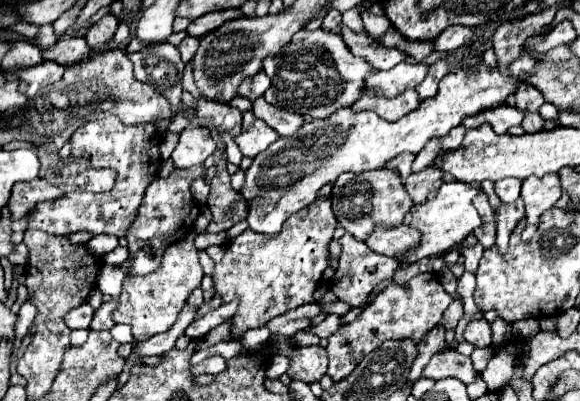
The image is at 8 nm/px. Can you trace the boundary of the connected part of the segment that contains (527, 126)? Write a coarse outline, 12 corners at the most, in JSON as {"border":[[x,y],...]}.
{"border":[[524,113],[522,129],[540,131],[544,119],[538,113]]}

